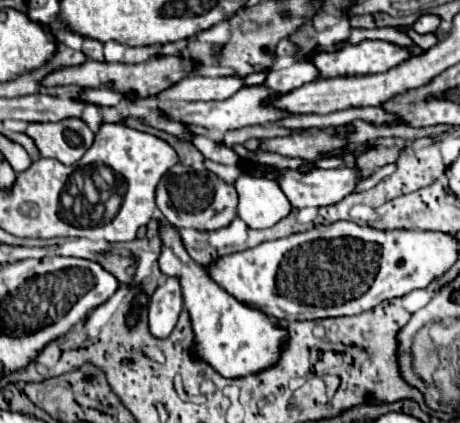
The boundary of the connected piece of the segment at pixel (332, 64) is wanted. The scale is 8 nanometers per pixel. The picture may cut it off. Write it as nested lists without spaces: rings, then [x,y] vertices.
[[[361,41],[333,53],[319,53],[313,57],[313,63],[323,79],[339,75],[373,75],[385,73],[389,67],[397,67],[401,59],[421,55],[421,51],[423,49],[417,45],[409,45],[409,51],[405,51],[405,47],[397,47],[395,43]]]

